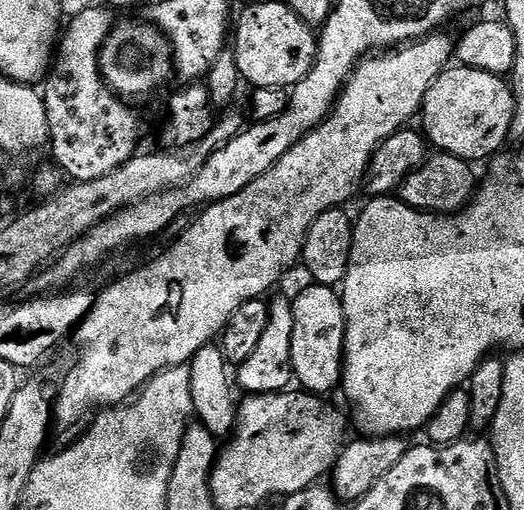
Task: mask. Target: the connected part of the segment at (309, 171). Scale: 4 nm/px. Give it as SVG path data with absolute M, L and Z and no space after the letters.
M434 32L428 38L410 42L400 48L390 49L388 52L378 53L376 56L366 57L358 62L349 81L346 82L344 90L337 95L333 111L317 125L317 129L310 132L303 140L299 140L299 144L295 144L295 148L291 148L291 152L287 152L287 156L283 156L283 160L279 160L270 170L263 172L263 176L259 176L251 184L247 184L247 188L243 188L243 192L204 207L194 217L191 226L186 231L183 231L172 243L173 247L166 254L161 254L154 262L149 262L146 266L141 266L138 270L133 270L130 274L123 275L118 282L111 283L102 294L98 293L93 307L89 309L89 314L82 319L80 325L75 330L75 338L81 341L81 359L66 372L61 386L59 382L59 389L56 391L56 399L52 408L52 421L55 423L55 430L65 434L68 430L75 429L76 426L82 425L81 427L84 427L100 411L126 405L140 391L141 387L148 384L157 374L162 374L164 370L170 370L176 366L183 366L192 362L194 356L199 352L199 348L210 345L220 335L221 331L225 329L227 320L231 320L232 314L240 306L247 304L247 300L264 299L266 297L265 293L296 262L298 265L305 248L305 238L309 235L311 224L315 224L315 220L323 212L344 207L346 205L344 202L356 190L359 190L359 187L365 181L365 173L369 167L369 161L373 158L378 144L390 138L395 132L406 129L412 123L409 121L412 118L416 119L420 115L421 105L425 102L425 97L431 88L431 84L450 65L454 54L454 39L452 37L449 39L445 32Z

